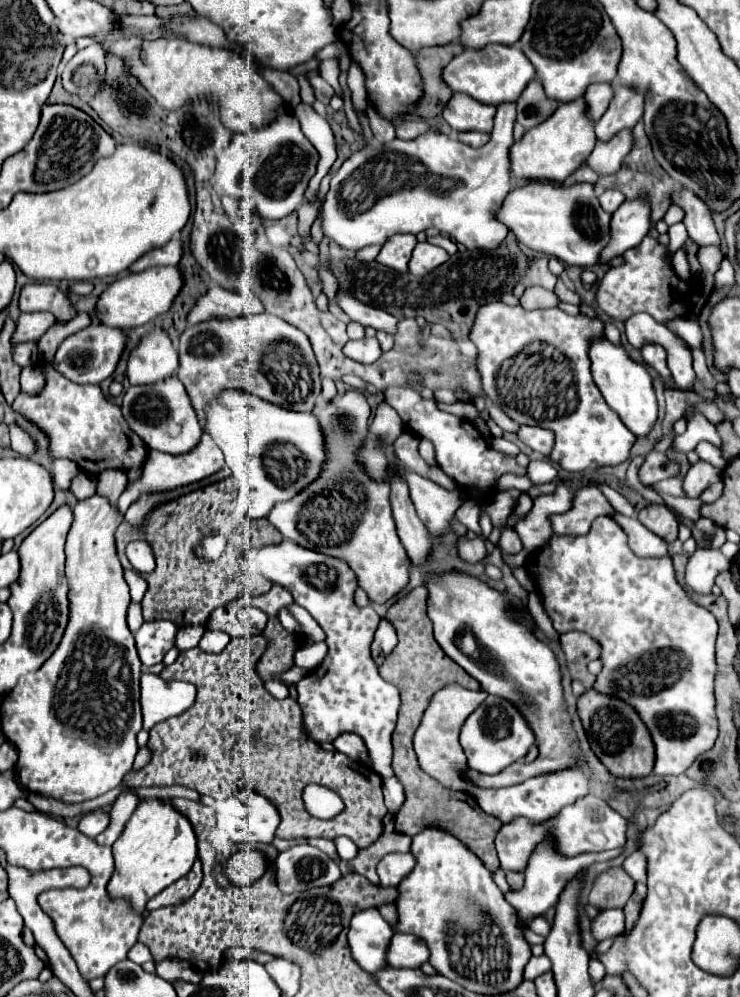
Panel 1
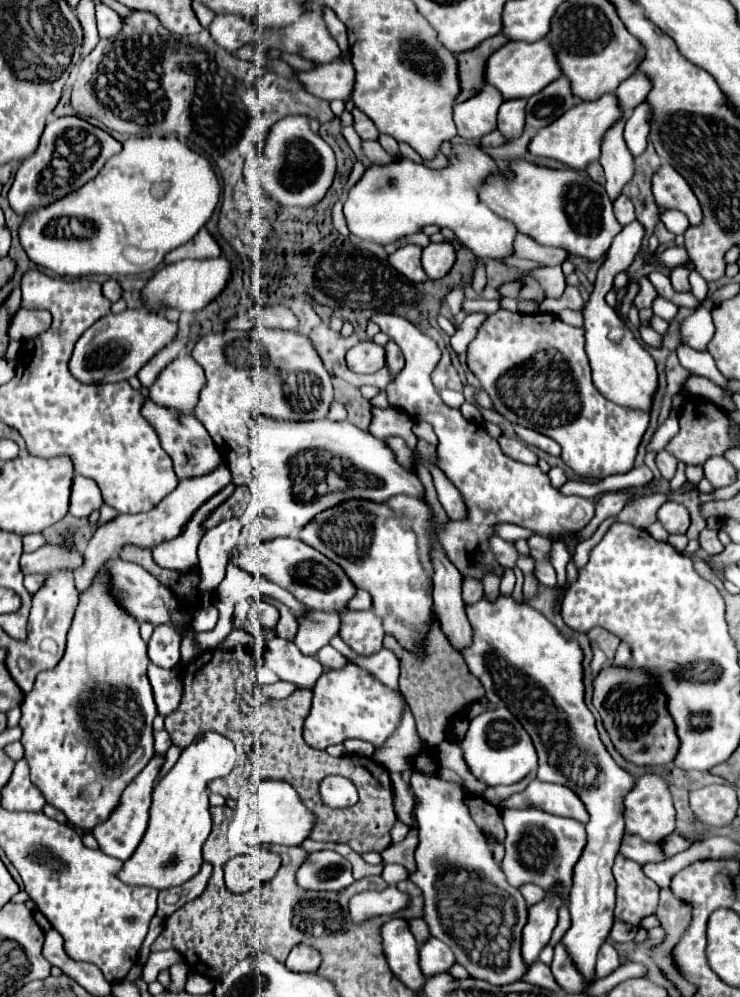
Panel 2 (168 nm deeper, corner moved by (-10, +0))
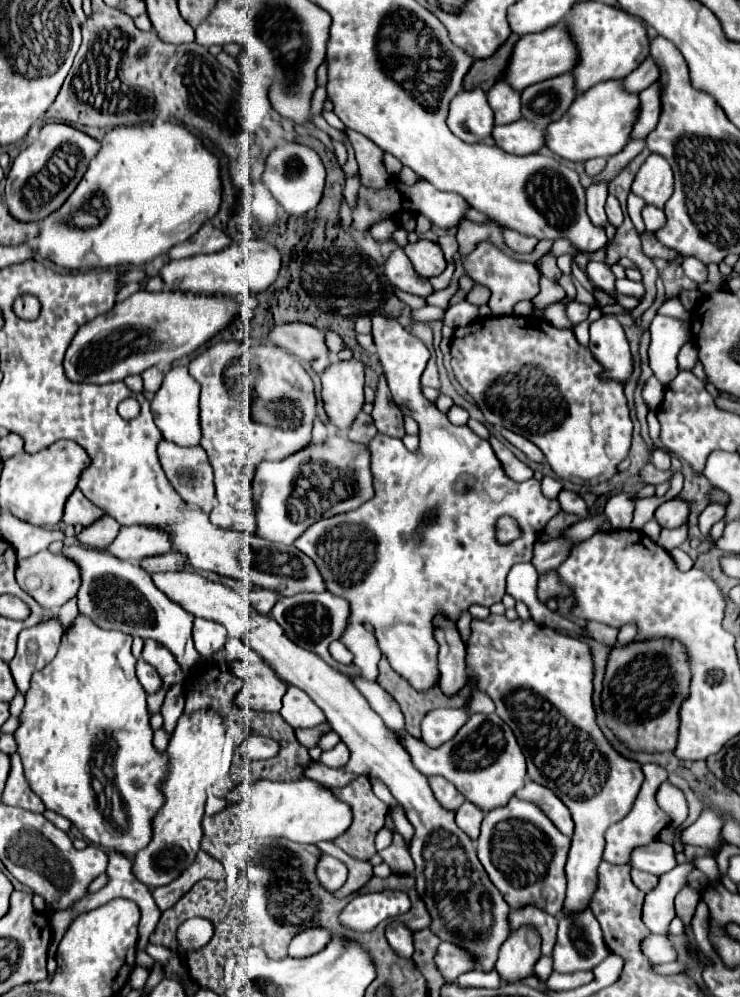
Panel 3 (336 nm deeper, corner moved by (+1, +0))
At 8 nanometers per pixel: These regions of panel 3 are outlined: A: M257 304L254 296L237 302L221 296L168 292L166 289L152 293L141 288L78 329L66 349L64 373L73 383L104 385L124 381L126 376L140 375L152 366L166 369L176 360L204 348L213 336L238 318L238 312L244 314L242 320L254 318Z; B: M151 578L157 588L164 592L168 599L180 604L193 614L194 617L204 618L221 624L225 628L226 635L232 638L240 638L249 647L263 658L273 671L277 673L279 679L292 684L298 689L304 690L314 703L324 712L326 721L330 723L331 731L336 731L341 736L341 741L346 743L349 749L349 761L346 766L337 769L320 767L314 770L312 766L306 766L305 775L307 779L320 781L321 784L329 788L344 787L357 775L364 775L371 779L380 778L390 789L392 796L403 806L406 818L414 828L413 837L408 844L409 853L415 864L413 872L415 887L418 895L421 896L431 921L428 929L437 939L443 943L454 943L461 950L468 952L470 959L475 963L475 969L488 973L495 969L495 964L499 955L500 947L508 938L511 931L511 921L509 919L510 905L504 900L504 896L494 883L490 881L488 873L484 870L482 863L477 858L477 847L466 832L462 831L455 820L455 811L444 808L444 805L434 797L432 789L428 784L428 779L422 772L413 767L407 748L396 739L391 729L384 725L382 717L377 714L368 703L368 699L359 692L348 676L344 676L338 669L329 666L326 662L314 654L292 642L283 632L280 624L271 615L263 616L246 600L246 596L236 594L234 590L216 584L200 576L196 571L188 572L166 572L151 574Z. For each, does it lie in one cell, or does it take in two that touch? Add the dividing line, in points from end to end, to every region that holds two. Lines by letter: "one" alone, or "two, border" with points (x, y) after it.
A: one
B: one

